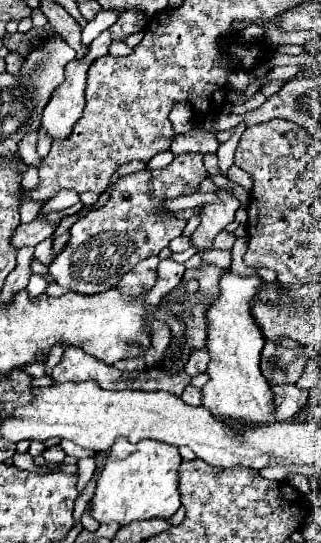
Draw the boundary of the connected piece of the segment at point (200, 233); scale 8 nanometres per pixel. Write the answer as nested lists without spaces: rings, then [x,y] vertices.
[[[216,188],[214,194],[220,198],[218,204],[202,204],[200,206],[200,226],[190,236],[190,242],[194,248],[210,250],[212,240],[218,232],[222,232],[230,222],[234,222],[234,214],[240,206],[240,200],[234,198],[228,190]]]

